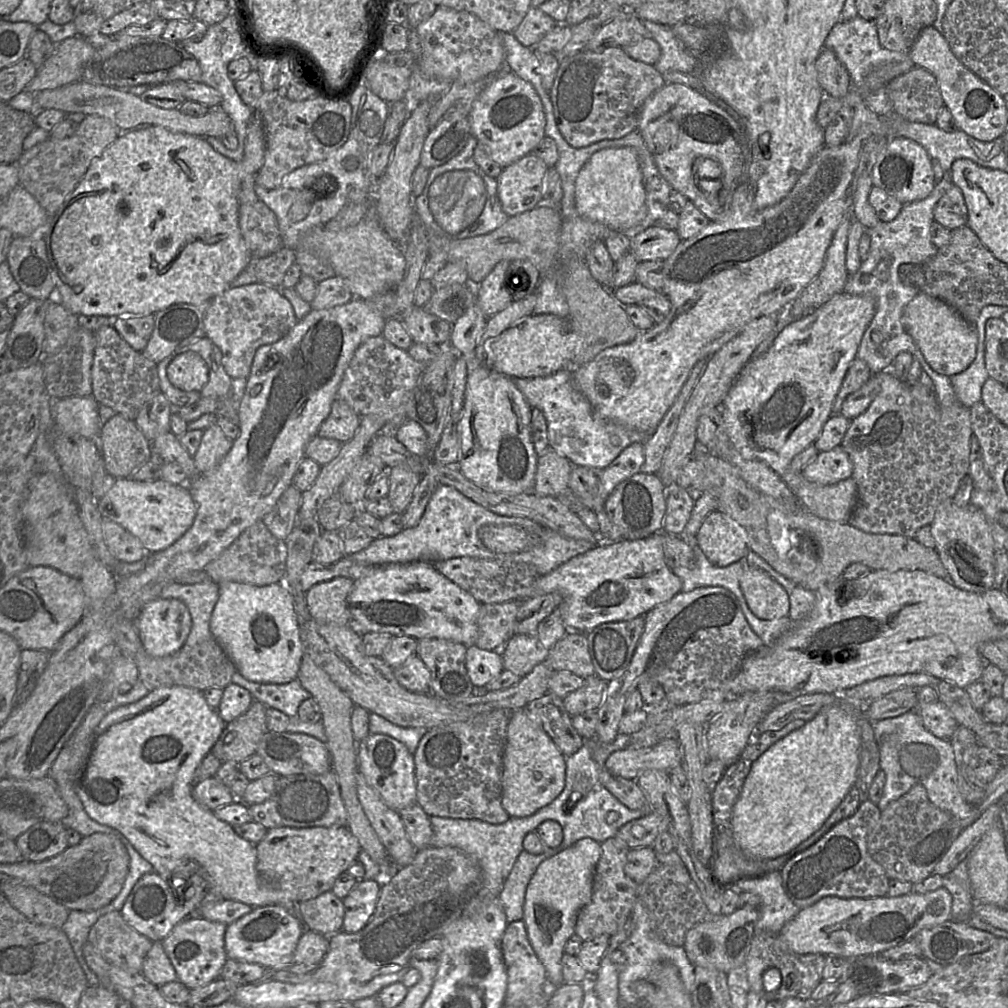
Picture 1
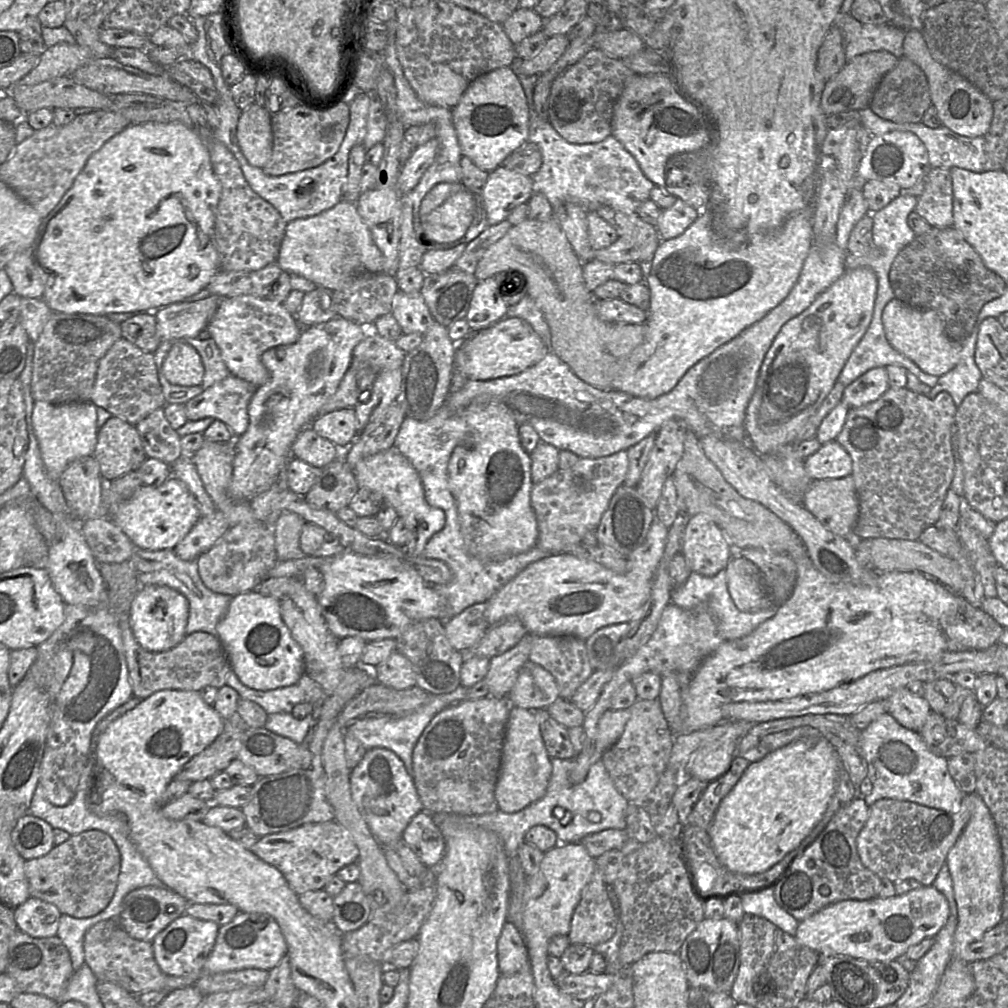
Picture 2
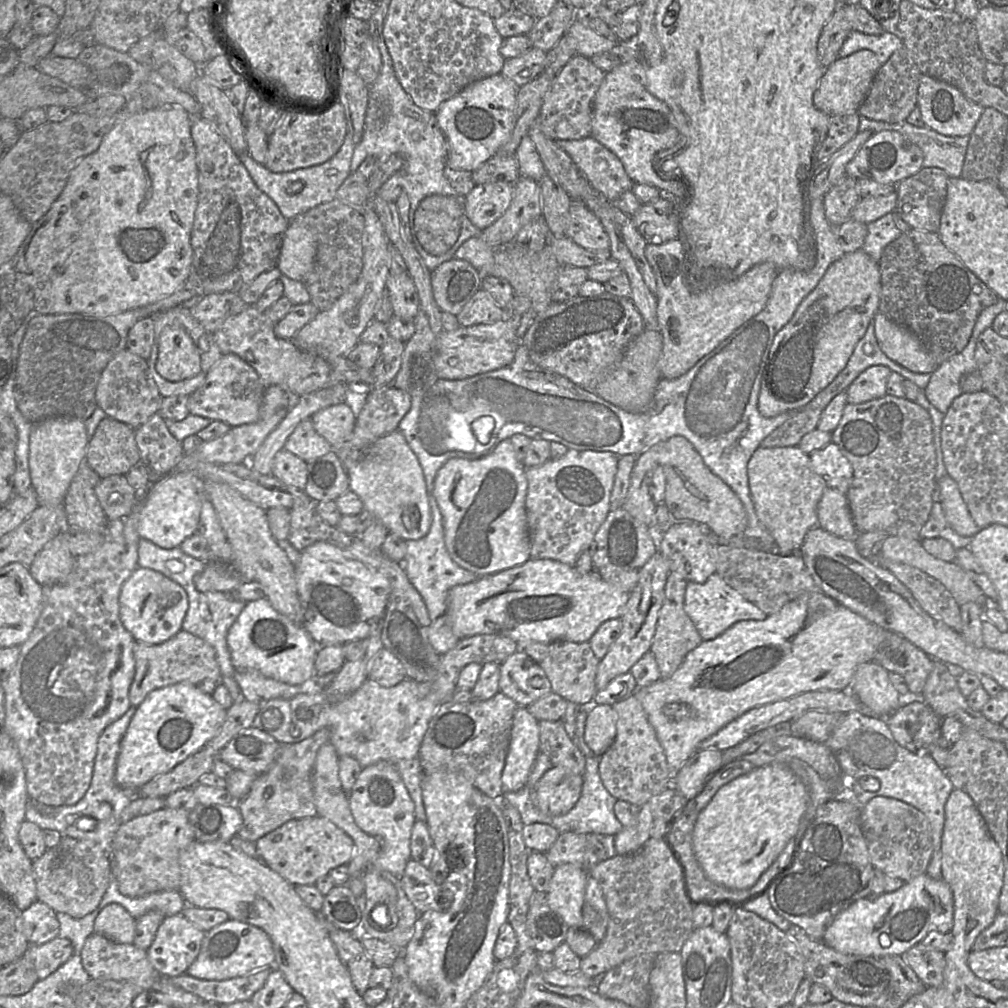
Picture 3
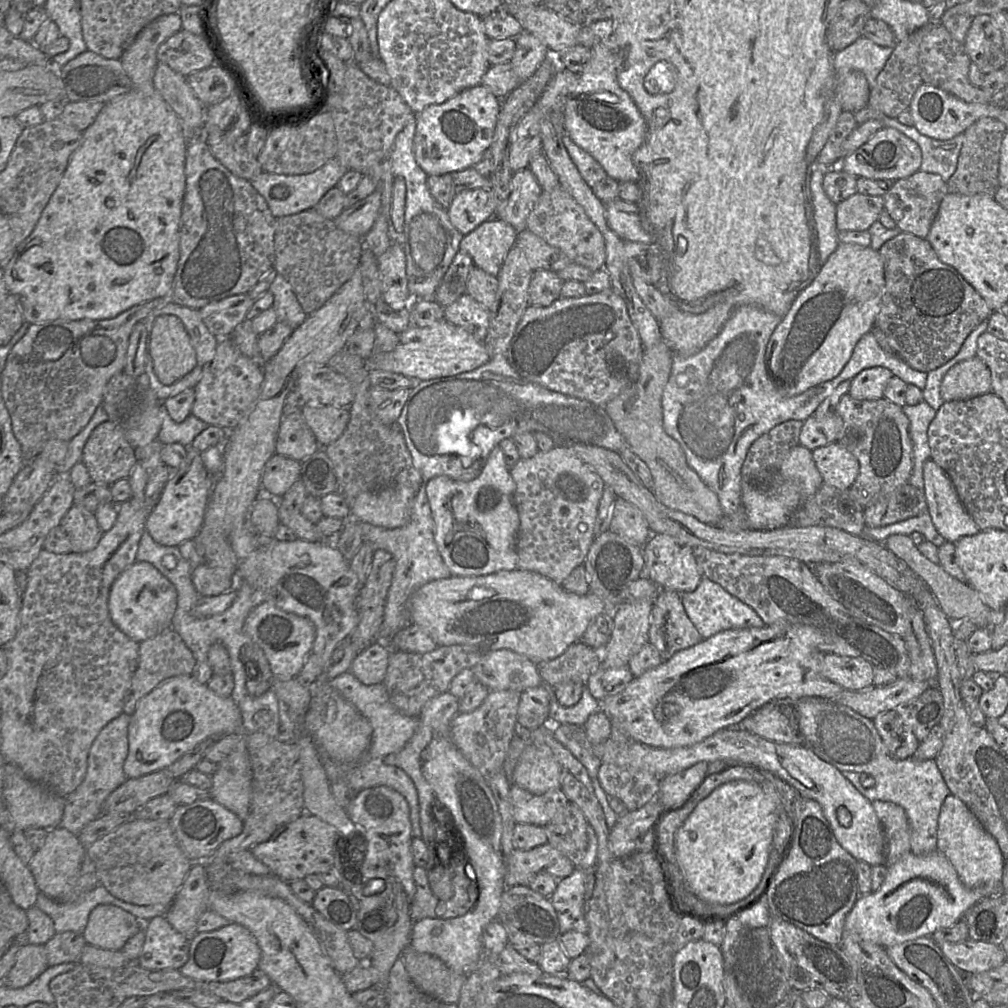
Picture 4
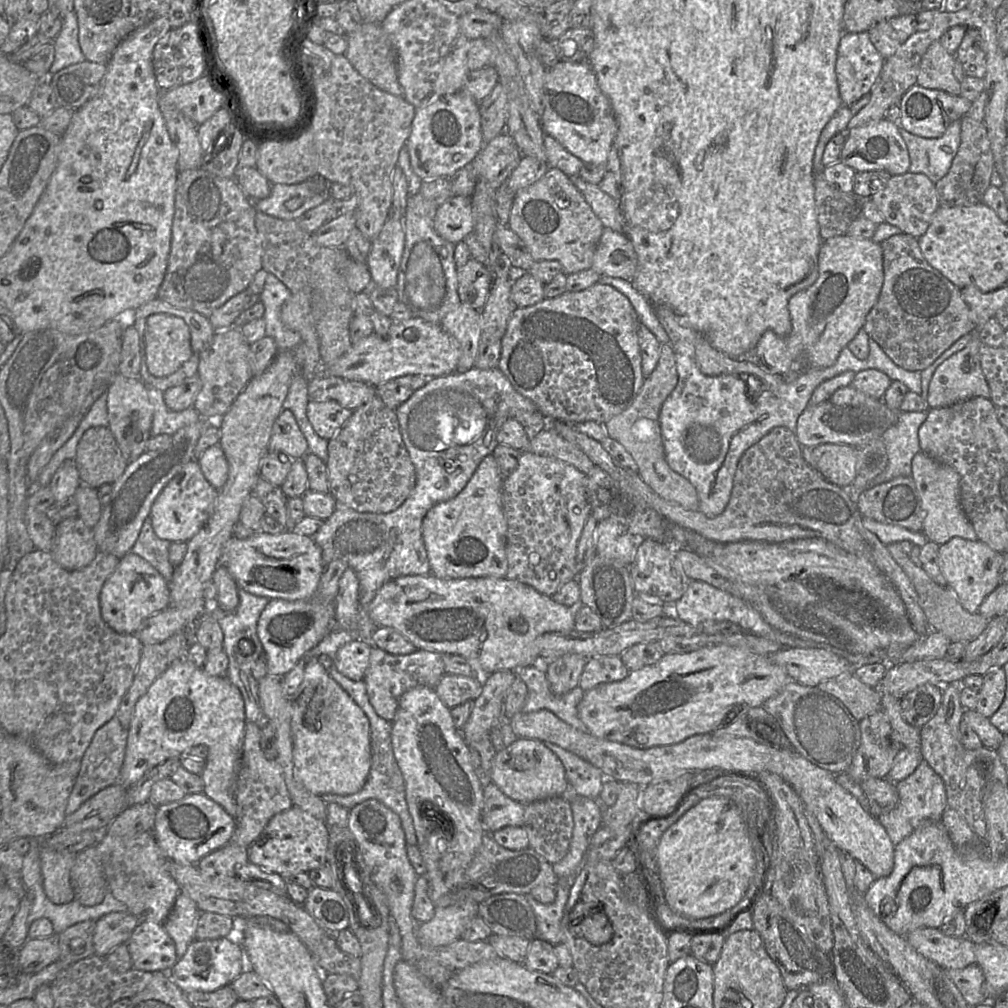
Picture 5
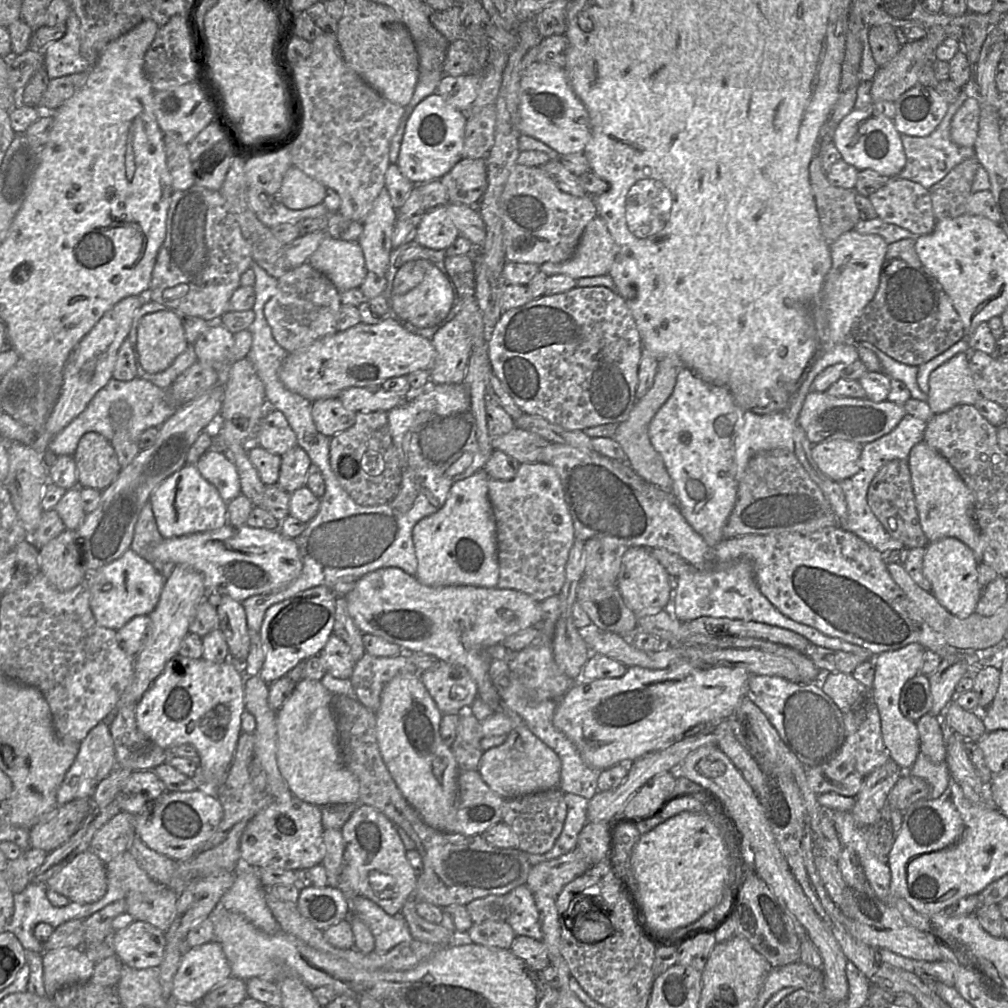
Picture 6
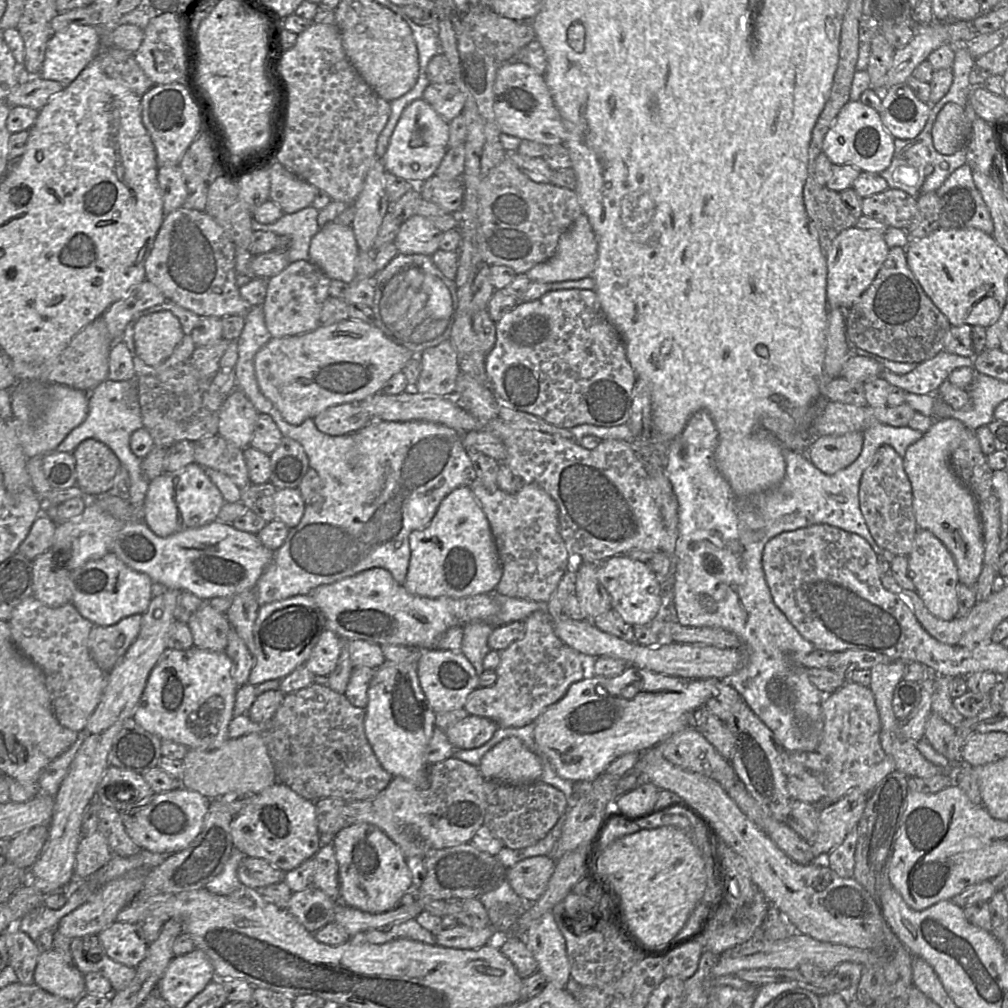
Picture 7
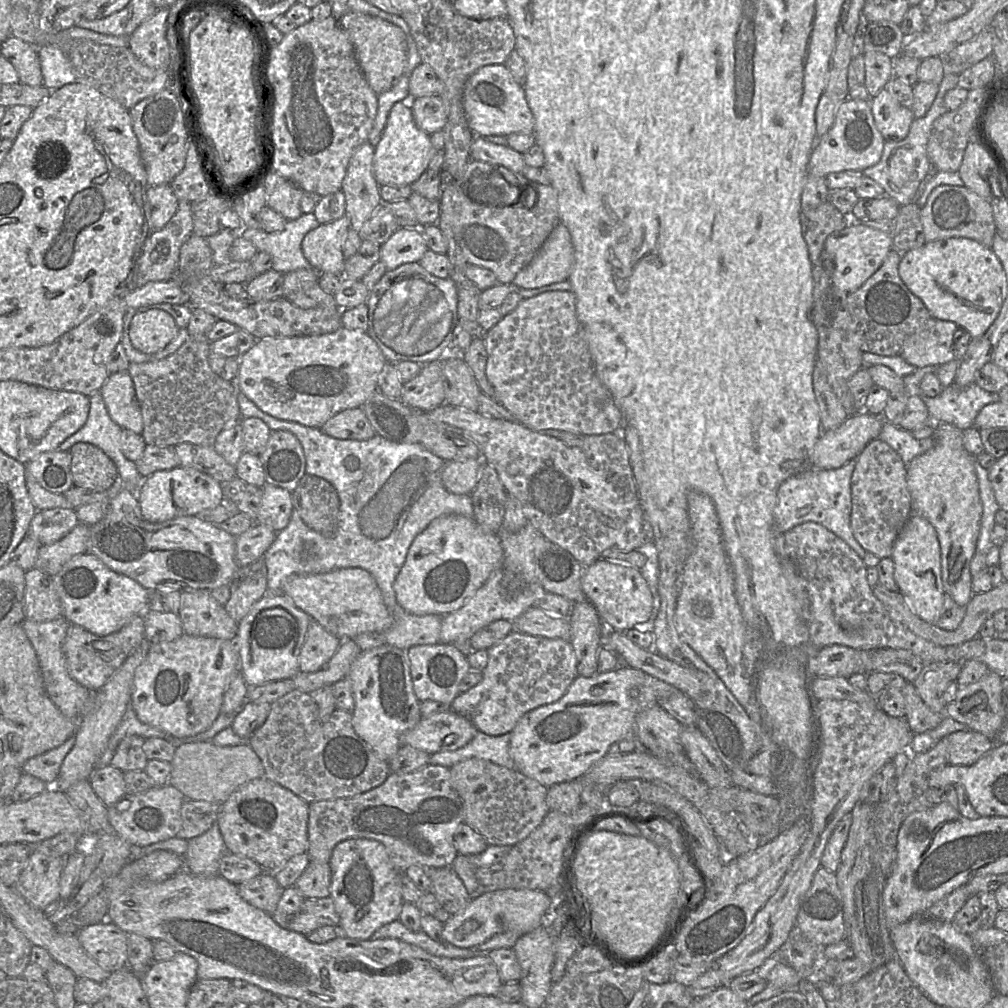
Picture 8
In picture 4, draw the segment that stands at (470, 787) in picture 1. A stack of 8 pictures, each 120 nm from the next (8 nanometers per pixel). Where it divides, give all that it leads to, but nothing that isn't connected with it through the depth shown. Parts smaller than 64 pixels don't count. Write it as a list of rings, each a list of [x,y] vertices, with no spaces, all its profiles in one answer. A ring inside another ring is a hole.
[[[491,690],[475,710],[457,713],[450,724],[450,738],[464,757],[485,777],[502,769],[511,740],[515,736],[520,692]]]

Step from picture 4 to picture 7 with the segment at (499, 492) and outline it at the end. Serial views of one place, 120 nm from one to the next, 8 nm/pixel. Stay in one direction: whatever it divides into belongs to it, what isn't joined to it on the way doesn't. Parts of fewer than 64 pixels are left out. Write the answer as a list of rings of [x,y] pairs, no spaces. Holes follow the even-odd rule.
[[[469,486],[449,493],[440,503],[431,522],[409,535],[411,557],[404,587],[412,594],[428,597],[464,598],[496,590],[503,575],[501,560],[490,524]]]

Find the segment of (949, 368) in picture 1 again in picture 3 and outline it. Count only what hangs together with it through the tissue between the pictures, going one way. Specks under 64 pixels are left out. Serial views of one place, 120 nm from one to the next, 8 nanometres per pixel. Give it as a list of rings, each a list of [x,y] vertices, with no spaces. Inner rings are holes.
[[[874,315],[874,332],[882,352],[902,367],[922,374],[931,374],[938,367],[920,338],[886,315]]]

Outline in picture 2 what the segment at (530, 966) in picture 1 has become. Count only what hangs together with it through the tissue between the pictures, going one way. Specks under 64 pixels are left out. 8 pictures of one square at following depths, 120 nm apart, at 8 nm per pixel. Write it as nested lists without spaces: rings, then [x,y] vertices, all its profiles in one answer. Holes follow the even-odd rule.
[[[511,921],[504,924],[498,939],[497,955],[501,975],[513,975],[527,970],[530,965],[523,934]]]

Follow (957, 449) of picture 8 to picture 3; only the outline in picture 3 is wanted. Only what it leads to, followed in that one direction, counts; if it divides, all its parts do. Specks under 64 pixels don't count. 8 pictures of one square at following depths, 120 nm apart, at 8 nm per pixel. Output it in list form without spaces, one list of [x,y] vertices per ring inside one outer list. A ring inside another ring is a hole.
[[[945,472],[937,481],[938,501],[946,522],[957,534],[973,537],[980,531],[961,496],[956,482]]]

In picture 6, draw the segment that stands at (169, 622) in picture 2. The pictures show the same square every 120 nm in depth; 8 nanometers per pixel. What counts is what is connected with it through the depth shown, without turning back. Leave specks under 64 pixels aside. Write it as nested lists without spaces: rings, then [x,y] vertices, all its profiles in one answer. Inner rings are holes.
[[[132,549],[96,571],[88,571],[87,581],[90,585],[90,607],[96,621],[116,631],[136,616],[149,615],[157,606],[165,584],[165,578],[156,566]]]

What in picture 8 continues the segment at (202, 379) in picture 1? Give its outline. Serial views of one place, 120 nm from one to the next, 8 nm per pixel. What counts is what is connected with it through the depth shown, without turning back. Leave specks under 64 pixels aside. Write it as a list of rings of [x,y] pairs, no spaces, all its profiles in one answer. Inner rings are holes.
[[[150,309],[137,312],[128,331],[134,348],[145,354],[154,354],[176,337],[179,327],[166,311]]]

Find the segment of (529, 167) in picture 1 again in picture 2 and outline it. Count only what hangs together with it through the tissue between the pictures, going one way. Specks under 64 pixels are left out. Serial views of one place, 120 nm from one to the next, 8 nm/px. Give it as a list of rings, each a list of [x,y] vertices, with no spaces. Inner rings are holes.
[[[499,166],[488,172],[486,183],[481,188],[489,226],[505,220],[512,210],[527,203],[532,197],[532,176],[527,176]]]

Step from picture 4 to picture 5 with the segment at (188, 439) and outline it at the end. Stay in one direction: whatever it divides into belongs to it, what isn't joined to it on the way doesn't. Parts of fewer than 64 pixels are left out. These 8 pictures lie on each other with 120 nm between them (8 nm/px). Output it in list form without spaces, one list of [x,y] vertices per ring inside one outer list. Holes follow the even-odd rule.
[[[148,387],[148,398],[153,408],[151,436],[160,434],[173,435],[177,430],[199,421],[202,417],[194,408],[183,411],[170,410],[163,399],[163,393]]]

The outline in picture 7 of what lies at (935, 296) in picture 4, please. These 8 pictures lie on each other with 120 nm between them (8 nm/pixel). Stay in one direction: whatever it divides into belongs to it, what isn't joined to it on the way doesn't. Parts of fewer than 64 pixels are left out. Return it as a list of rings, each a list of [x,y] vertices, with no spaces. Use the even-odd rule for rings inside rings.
[[[898,246],[889,248],[887,258],[882,264],[880,270],[877,272],[873,282],[854,302],[854,304],[847,310],[846,319],[847,338],[851,345],[854,345],[855,347],[866,350],[873,354],[879,355],[891,361],[902,363],[920,363],[922,361],[933,358],[937,353],[944,349],[945,336],[949,332],[951,326],[952,325],[947,319],[947,317],[936,307],[932,300],[927,296],[927,294],[924,292],[923,288],[913,275],[912,271],[910,270],[907,263],[906,248]]]

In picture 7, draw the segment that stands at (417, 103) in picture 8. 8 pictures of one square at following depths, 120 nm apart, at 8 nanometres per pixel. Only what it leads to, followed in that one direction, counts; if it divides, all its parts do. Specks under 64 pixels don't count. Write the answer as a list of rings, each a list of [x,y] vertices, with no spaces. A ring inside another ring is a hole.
[[[431,83],[424,90],[422,99],[447,123],[461,114],[465,96],[453,83]]]

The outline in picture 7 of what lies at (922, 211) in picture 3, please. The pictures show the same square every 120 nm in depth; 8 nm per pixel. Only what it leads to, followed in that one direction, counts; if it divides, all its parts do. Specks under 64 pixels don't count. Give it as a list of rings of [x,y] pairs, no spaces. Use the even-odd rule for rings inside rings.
[[[888,188],[862,199],[862,214],[888,227],[907,231],[917,212],[917,197],[903,190]]]

